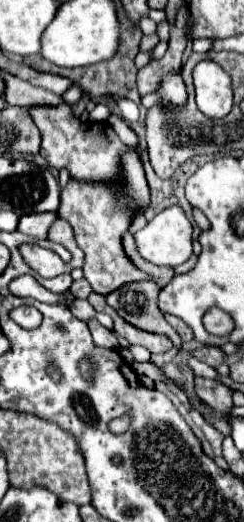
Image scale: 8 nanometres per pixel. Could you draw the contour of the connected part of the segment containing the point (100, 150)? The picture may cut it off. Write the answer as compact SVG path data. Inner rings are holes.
M69 105L33 107L29 113L43 135L41 155L49 161L49 165L57 169L67 167L69 173L81 181L115 181L119 177L119 157L131 147L125 147L105 121L81 123L73 117Z

